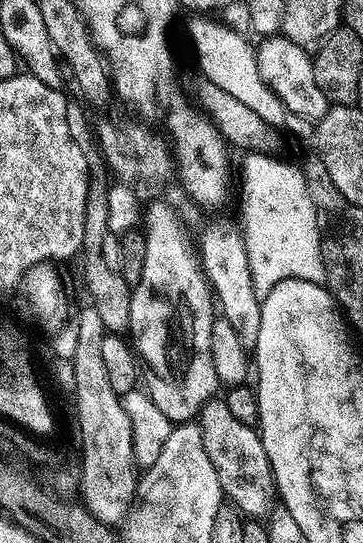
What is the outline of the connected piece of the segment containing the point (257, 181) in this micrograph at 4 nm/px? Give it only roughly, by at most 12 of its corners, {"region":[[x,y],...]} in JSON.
{"region":[[298,165],[243,166],[241,229],[261,300],[327,280]]}

